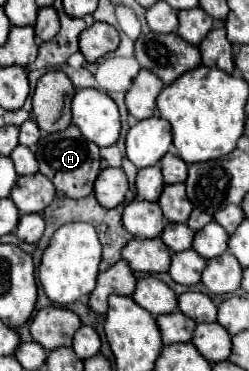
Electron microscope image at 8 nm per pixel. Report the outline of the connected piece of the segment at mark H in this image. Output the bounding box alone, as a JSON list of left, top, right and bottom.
[35,126,99,198]

